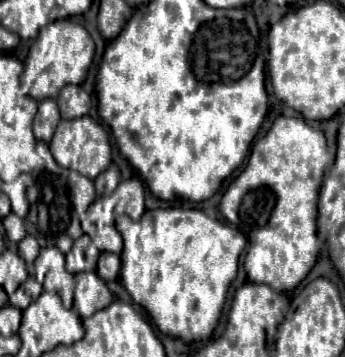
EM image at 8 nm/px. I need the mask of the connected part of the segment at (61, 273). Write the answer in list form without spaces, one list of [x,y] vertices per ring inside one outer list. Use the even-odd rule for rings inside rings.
[[[44,248],[34,264],[34,276],[44,290],[56,290],[66,308],[72,308],[74,276],[64,268],[64,254],[58,248]]]

